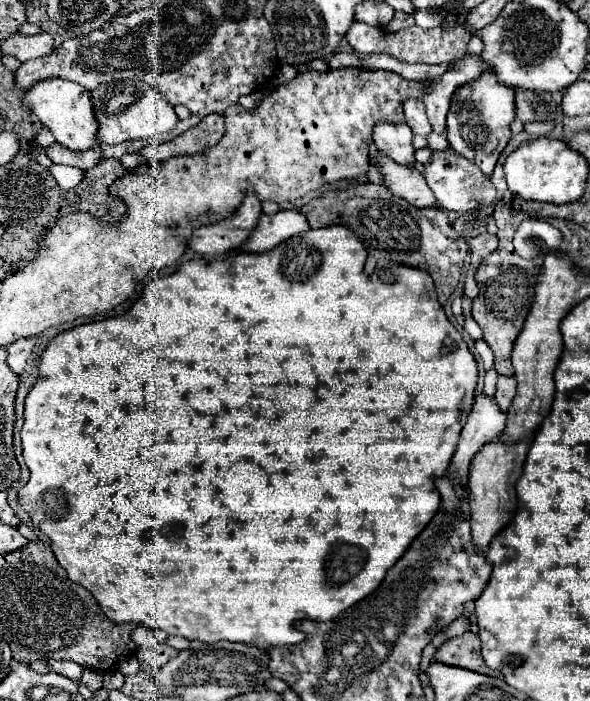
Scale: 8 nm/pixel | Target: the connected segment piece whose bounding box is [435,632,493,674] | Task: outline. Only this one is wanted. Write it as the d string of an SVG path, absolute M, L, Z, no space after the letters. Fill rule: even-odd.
M465 632L461 636L445 640L441 648L435 652L435 660L451 666L469 668L479 674L493 674L481 658L481 642L479 636L473 632Z

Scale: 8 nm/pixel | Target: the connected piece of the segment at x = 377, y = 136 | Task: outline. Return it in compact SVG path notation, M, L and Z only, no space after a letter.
M381 122L375 126L373 130L373 142L377 146L379 152L383 152L385 156L389 156L391 160L395 160L397 164L415 166L415 148L411 144L413 132L407 124L387 124Z

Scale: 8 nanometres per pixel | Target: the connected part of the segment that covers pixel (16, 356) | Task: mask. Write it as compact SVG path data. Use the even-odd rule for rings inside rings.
M35 338L17 340L15 344L11 344L7 364L9 364L9 368L11 368L15 374L21 374L21 372L23 372L25 364L27 364L27 358L29 358L31 352L33 352L33 346L35 346Z

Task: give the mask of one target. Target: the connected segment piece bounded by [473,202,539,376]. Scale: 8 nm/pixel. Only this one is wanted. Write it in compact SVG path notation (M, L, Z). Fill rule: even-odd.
M497 202L493 220L497 224L499 246L493 254L489 254L483 260L483 264L479 266L475 274L475 280L479 284L479 296L473 300L473 318L483 328L485 342L491 346L495 354L495 370L499 374L513 376L511 352L515 346L515 338L519 336L525 324L525 318L531 310L531 304L535 302L535 284L537 284L539 266L533 260L523 260L513 248L513 236L519 224L525 220L525 216L521 212L511 210L509 204Z

